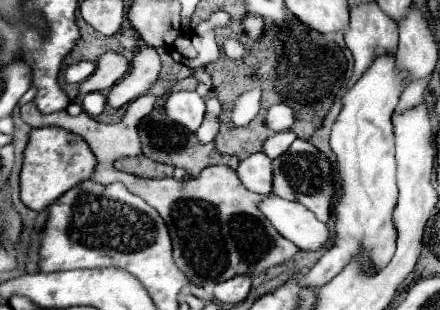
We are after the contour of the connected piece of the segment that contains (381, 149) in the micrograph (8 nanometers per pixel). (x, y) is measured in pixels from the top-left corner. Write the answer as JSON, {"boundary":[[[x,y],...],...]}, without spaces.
{"boundary":[[[392,51],[378,55],[372,61],[372,67],[368,67],[362,77],[344,93],[342,97],[342,109],[338,113],[338,119],[332,127],[330,135],[330,147],[336,153],[336,241],[334,245],[322,255],[322,259],[310,269],[310,273],[300,281],[304,287],[322,287],[326,285],[334,275],[338,275],[344,269],[344,263],[360,251],[370,251],[370,257],[374,261],[372,269],[380,269],[386,263],[390,263],[394,249],[396,249],[396,229],[392,227],[392,211],[396,207],[396,159],[394,159],[394,143],[392,143],[392,113],[398,105],[398,99],[408,83],[408,71],[398,69],[396,55]]]}

